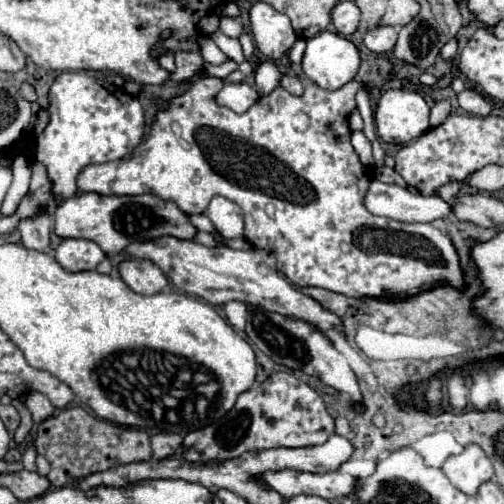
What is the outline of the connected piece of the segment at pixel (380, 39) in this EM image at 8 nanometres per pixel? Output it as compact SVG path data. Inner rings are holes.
M378 26L364 34L364 44L376 54L392 52L396 44L396 30L392 26Z

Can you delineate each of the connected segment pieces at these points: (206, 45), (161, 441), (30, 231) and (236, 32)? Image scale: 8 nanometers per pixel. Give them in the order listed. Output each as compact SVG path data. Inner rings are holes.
M210 36L200 38L200 54L202 54L202 58L204 58L208 64L224 64L224 62L230 60L230 58L214 44L214 40L212 40Z
M160 431L152 438L152 452L156 460L170 458L182 446L182 436L175 432Z
M38 214L34 218L22 220L18 230L22 236L22 244L30 250L50 252L50 234L54 229L54 220L51 214Z
M222 18L222 20L220 20L220 30L222 30L226 36L230 36L230 38L240 38L242 32L244 32L240 20L234 20L234 18Z

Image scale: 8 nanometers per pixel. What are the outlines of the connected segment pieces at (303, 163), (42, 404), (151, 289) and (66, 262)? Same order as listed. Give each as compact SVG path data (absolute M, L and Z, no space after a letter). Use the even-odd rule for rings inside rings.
M204 76L198 82L194 82L194 86L184 94L178 96L170 102L170 108L164 112L158 112L156 122L152 124L150 130L150 138L146 138L138 148L132 150L132 154L128 154L122 160L114 160L114 162L106 162L106 164L94 164L94 166L86 166L82 168L82 172L78 174L76 180L76 194L86 194L86 192L96 192L100 196L136 196L136 194L154 194L162 200L174 200L178 204L178 208L182 208L186 214L202 214L206 210L206 206L210 204L210 200L214 196L224 196L232 202L236 202L242 212L244 212L244 236L250 240L250 244L254 248L262 248L268 250L276 256L276 268L298 288L306 288L306 286L318 286L318 288L326 288L350 298L380 298L380 300L388 300L388 302L400 302L406 300L410 296L416 296L420 292L428 292L434 286L440 284L448 284L452 288L464 290L464 272L460 266L460 256L452 244L452 240L448 238L448 234L440 232L438 228L434 228L432 224L406 224L406 222L398 222L398 220L390 220L384 216L374 216L366 210L364 206L364 196L366 196L366 188L370 186L372 174L368 170L366 174L366 166L358 160L358 154L354 152L352 144L350 144L350 128L348 128L348 116L356 110L356 92L358 90L366 90L370 92L370 88L366 84L360 84L356 80L348 82L344 88L340 90L324 90L318 84L308 84L304 88L302 96L292 96L288 94L282 86L278 86L272 94L268 96L260 96L260 100L244 114L236 114L234 110L226 108L226 106L218 106L214 96L218 94L218 90L224 86L224 82L220 78L210 78Z
M30 392L30 394L26 396L26 406L28 406L34 422L42 422L44 418L48 418L48 416L54 414L54 406L52 406L50 400L48 400L44 394L40 394L40 392Z
M126 260L120 264L122 280L138 294L158 294L168 288L168 278L164 272L148 260Z
M66 238L54 252L54 258L66 272L86 272L94 270L106 258L106 254L92 240Z

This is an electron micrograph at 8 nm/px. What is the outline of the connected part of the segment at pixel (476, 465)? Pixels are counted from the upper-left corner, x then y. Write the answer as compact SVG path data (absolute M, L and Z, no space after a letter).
M466 446L462 454L450 456L442 472L460 492L468 496L474 496L486 480L494 478L492 462L480 446Z

